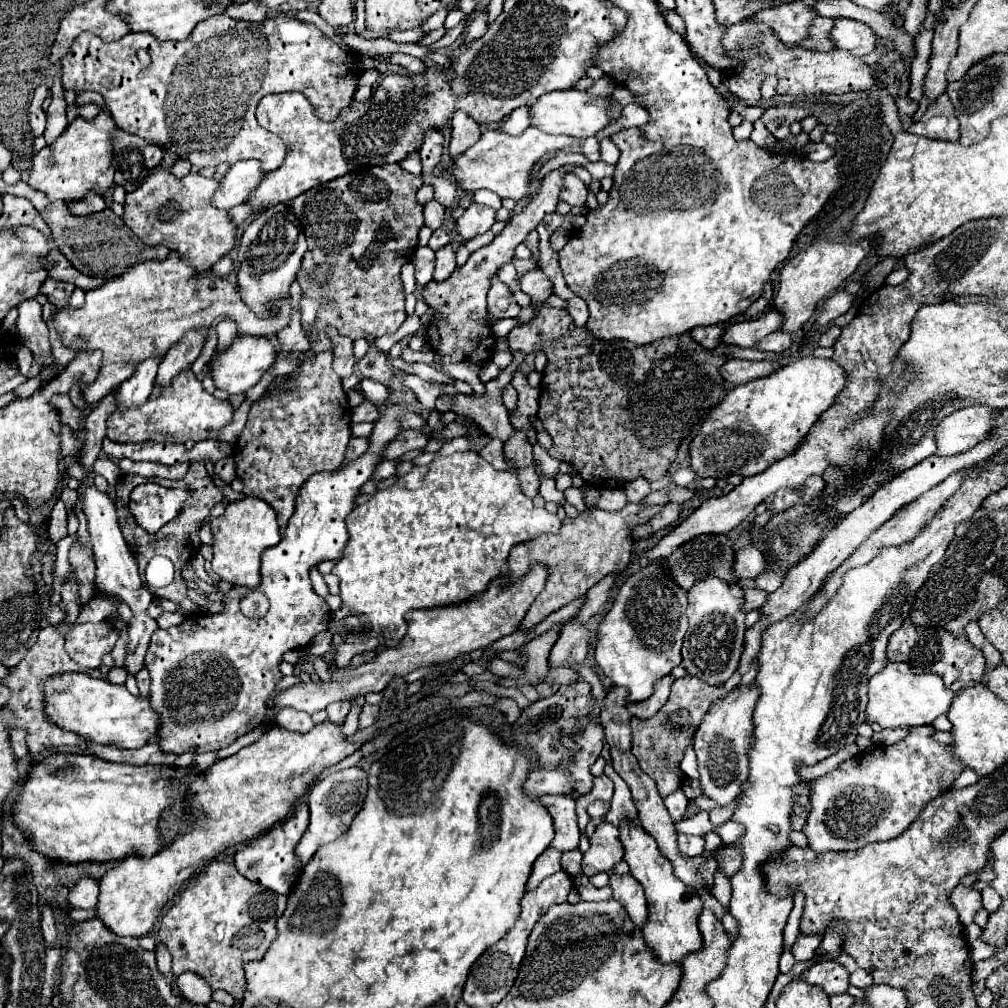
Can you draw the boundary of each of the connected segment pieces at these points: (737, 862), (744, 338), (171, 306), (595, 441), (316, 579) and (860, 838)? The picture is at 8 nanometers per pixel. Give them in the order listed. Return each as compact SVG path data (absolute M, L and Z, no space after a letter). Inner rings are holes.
M733 844L725 846L719 858L719 868L725 872L725 876L729 878L729 874L733 874L733 870L737 870L737 866L741 866L741 854L737 854L737 850L733 850Z
M771 308L767 314L763 314L755 320L747 320L747 322L739 322L739 324L729 326L723 334L723 342L751 348L761 338L771 334L773 330L779 330L781 324L783 324L783 314L777 308Z
M171 252L169 258L161 260L161 262L145 262L141 266L133 266L129 268L123 276L105 282L101 288L89 290L85 296L85 304L83 308L61 308L55 314L55 326L63 336L63 344L71 346L75 350L81 348L91 348L91 350L101 350L103 352L103 366L99 370L99 376L93 384L83 386L81 394L85 398L87 404L97 404L99 400L103 400L105 396L109 396L121 382L125 382L127 378L131 378L137 370L137 366L155 356L155 348L159 354L165 354L173 344L177 344L189 330L205 330L209 332L211 326L215 326L215 322L225 316L229 320L233 320L237 324L237 336L275 336L289 320L291 320L291 296L279 298L273 302L271 308L271 316L259 318L255 316L255 312L241 300L239 294L239 286L231 284L225 278L213 278L213 276L203 276L203 274L195 274L193 270L189 270L189 266L181 260L181 256L177 252Z
M573 326L573 330L561 338L561 342L557 342L557 346L549 346L547 350L547 368L543 372L543 380L541 380L541 398L539 398L539 420L543 422L545 430L551 434L553 438L553 446L549 448L549 454L561 462L569 462L577 474L583 478L585 484L605 490L605 488L621 488L625 482L633 480L635 476L643 476L649 482L659 480L661 476L665 476L665 472L669 470L669 466L673 464L673 460L677 458L677 450L681 446L683 440L693 440L697 436L697 432L701 430L701 424L705 422L705 418L711 414L711 410L719 404L719 400L725 394L725 380L721 376L721 366L729 360L727 354L719 354L715 350L709 348L701 348L699 342L695 342L691 338L689 332L679 334L679 336L669 336L669 338L661 338L655 340L651 344L645 346L635 346L629 340L599 340L595 338L587 326Z
M311 568L311 582L313 582L313 590L317 592L317 596L321 596L321 598L329 596L329 588L327 588L323 576L317 572L317 568Z
M915 726L909 730L909 734L891 744L891 746L877 746L869 752L863 752L843 764L839 764L833 772L817 778L811 788L811 814L807 818L803 834L809 840L809 848L813 852L847 852L851 848L867 846L875 840L891 840L899 834L903 834L909 824L917 818L921 808L935 796L949 790L949 784L953 784L959 774L963 772L961 760L953 754L951 746L945 746L933 738L931 726Z

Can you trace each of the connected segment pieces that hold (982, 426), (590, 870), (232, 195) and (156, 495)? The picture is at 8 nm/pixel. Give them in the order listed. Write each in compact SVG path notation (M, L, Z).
M977 404L957 410L937 426L937 452L941 456L967 452L981 442L995 426L995 410Z
M601 822L589 840L591 848L583 854L583 874L593 876L599 872L609 872L617 862L623 860L623 844L619 840L619 828L609 822Z
M241 160L231 166L231 170L221 180L217 194L213 196L213 204L223 210L231 210L237 204L247 202L259 182L265 178L259 160Z
M141 484L133 490L129 508L137 518L139 526L149 534L155 534L161 526L175 520L187 500L191 500L193 490L189 488L163 488L159 484Z

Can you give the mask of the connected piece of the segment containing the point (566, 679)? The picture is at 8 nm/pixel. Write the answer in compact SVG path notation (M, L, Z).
M551 668L547 670L547 676L539 682L553 682L553 684L569 684L577 680L577 672L573 668Z

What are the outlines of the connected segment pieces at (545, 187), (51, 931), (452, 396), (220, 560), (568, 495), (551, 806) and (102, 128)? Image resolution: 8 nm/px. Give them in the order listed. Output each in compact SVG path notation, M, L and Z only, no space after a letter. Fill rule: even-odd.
M565 164L559 166L555 170L551 170L541 188L531 196L529 206L513 216L513 220L507 222L507 226L503 228L501 234L495 236L495 240L489 246L479 248L477 252L473 252L469 256L469 260L465 262L463 268L455 270L445 282L429 282L423 290L423 298L425 302L435 310L435 318L427 328L427 344L443 354L449 354L451 350L463 350L471 360L475 362L485 362L483 358L489 358L493 352L493 334L491 328L487 324L487 290L489 290L489 278L493 274L497 274L497 270L501 268L501 264L509 262L513 258L513 250L519 242L525 240L525 236L543 220L545 214L551 214L557 210L559 204L559 192L563 188L563 178L565 174L571 174L575 168L575 164ZM433 332L437 336L437 340L433 340Z
M49 904L41 906L41 930L43 930L43 938L47 940L47 946L53 946L53 942L55 942L55 920L53 920L53 910Z
M518 351L514 352L513 355L514 358L511 364L505 370L501 370L501 374L495 380L487 382L485 394L461 394L461 392L457 392L453 388L453 384L443 384L443 392L437 398L437 402L435 402L435 410L439 410L439 412L449 412L451 410L455 414L467 414L467 418L473 418L493 438L499 438L501 442L505 438L509 438L509 434L513 434L513 426L509 422L509 412L507 412L505 404L503 404L503 388L511 382L511 376L524 361L526 353Z
M251 496L227 504L225 514L213 520L213 538L213 572L235 586L247 586L251 590L261 584L259 568L263 550L281 540L275 510L267 502Z
M567 488L563 494L565 494L565 500L567 500L569 504L573 504L579 512L585 512L585 510L587 510L583 498L579 496L579 488Z
M547 794L547 796L541 796L541 802L547 806L549 814L553 816L553 824L555 824L555 838L551 846L561 852L579 848L575 798L565 796L565 794L559 794L559 796Z
M101 108L99 114L91 120L75 118L65 132L49 146L37 152L33 158L33 168L29 176L29 186L41 190L49 200L77 200L83 198L89 190L105 194L113 188L113 136L119 130L111 112Z

